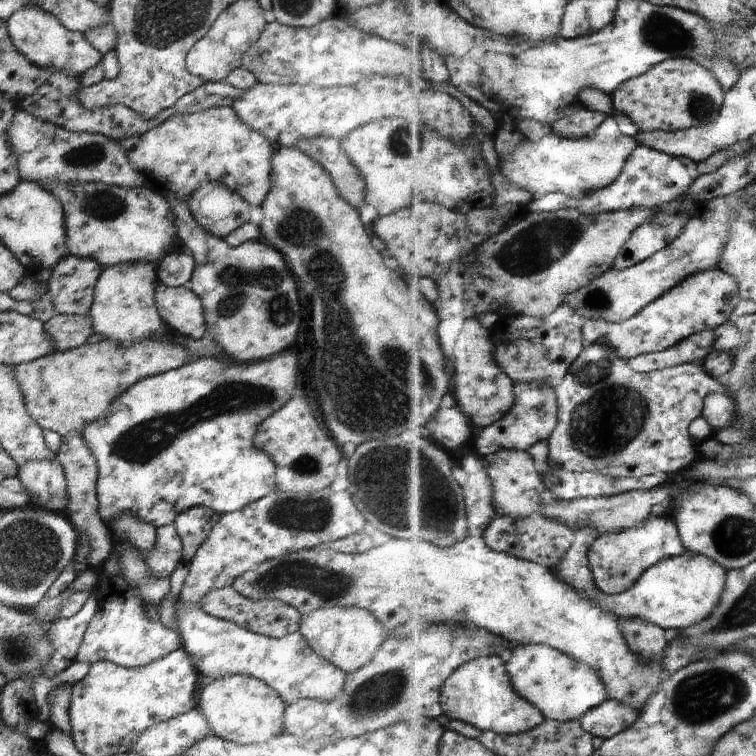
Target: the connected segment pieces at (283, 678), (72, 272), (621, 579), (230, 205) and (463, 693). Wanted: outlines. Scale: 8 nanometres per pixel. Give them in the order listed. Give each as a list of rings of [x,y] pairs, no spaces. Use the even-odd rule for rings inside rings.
[[[179,599],[176,601],[174,612],[181,646],[190,655],[202,679],[209,681],[240,675],[257,678],[273,688],[286,705],[300,699],[332,702],[332,698],[344,690],[346,673],[316,654],[299,632],[275,639],[210,616],[194,604],[182,604]]]
[[[65,255],[49,270],[44,298],[53,304],[56,314],[86,316],[94,300],[96,280],[104,268],[91,258]]]
[[[654,517],[642,528],[632,528],[632,530],[601,536],[590,548],[591,565],[598,585],[609,595],[622,594],[630,590],[644,576],[646,569],[652,568],[662,560],[686,553],[687,546],[684,544],[677,522],[672,522],[665,517]]]
[[[202,182],[187,200],[190,214],[206,232],[225,239],[250,222],[250,203],[228,186]]]
[[[496,655],[474,658],[456,670],[443,686],[442,699],[451,720],[468,722],[480,731],[517,735],[546,722],[543,711],[516,692],[507,662]]]

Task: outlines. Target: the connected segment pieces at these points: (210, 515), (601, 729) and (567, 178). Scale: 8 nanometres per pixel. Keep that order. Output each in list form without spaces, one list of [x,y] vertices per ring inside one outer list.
[[[206,506],[192,507],[178,514],[173,525],[183,544],[184,561],[190,562],[194,558],[196,551],[206,542],[206,538],[220,517],[220,513]]]
[[[608,699],[604,704],[590,710],[581,721],[584,728],[594,736],[609,739],[634,726],[640,715],[641,711],[636,708],[619,700]]]
[[[608,115],[604,124],[592,135],[588,134],[586,137],[562,138],[554,132],[550,136],[542,138],[540,142],[524,140],[518,144],[514,158],[501,156],[500,168],[502,168],[504,178],[510,184],[529,190],[538,199],[546,197],[550,193],[562,193],[566,196],[572,196],[572,198],[584,198],[589,193],[595,193],[602,188],[612,186],[624,174],[624,166],[628,166],[628,160],[632,158],[632,154],[640,145],[641,142],[636,137],[624,134],[620,124],[616,122],[616,118]]]

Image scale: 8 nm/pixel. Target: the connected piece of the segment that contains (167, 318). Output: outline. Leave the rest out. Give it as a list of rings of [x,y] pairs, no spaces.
[[[159,284],[155,292],[155,305],[160,318],[171,331],[192,340],[206,336],[202,301],[186,286],[168,288]]]

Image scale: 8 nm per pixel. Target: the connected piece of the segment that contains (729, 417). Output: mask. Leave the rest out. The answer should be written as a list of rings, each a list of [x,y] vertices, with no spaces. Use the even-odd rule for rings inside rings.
[[[712,392],[705,402],[703,416],[712,424],[716,432],[741,422],[740,407],[730,392]]]

